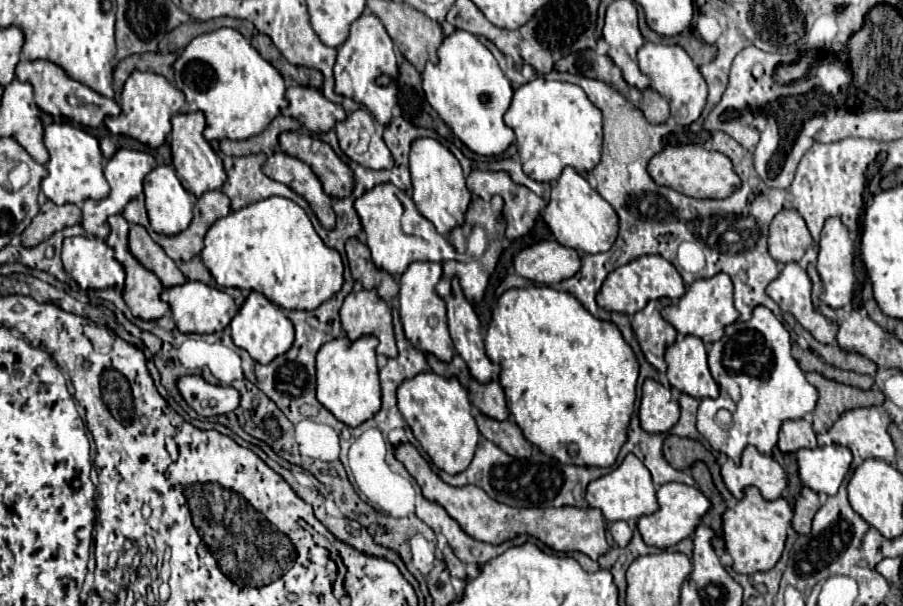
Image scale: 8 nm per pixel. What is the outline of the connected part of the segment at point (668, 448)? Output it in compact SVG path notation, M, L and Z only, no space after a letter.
M669 435L669 437L665 439L663 453L665 453L665 459L669 461L669 465L675 467L675 469L687 469L687 467L691 467L695 461L703 461L703 463L709 467L709 471L711 471L711 475L713 475L713 481L715 481L717 489L721 491L727 507L735 505L735 497L733 497L733 495L729 493L729 489L725 487L715 457L713 457L699 441L683 439L683 437L677 437L677 435Z

